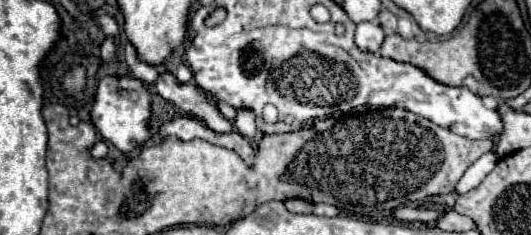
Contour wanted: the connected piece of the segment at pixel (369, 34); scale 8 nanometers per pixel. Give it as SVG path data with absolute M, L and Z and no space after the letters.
M360 22L356 26L356 46L360 50L378 54L380 46L384 42L384 28L376 22Z

